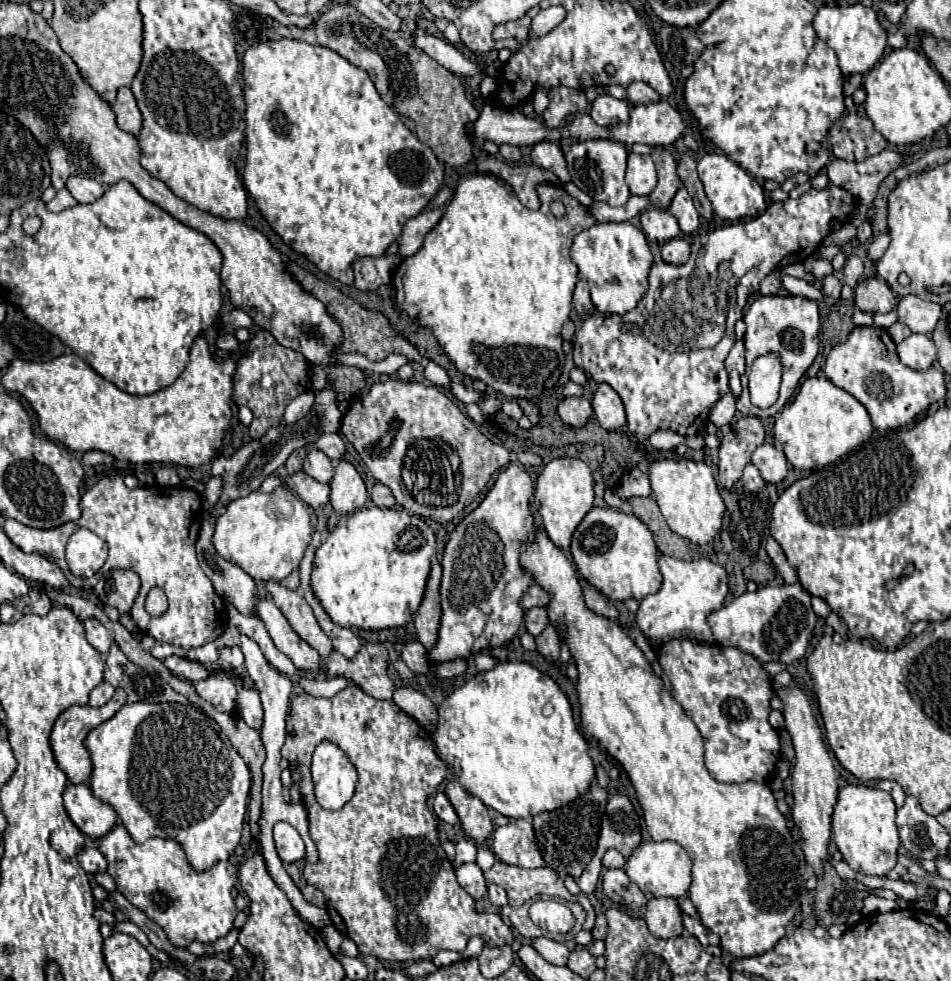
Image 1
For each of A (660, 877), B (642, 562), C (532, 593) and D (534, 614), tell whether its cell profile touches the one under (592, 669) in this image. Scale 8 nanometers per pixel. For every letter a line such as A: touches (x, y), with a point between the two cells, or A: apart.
A: touches (687, 853)
B: touches (574, 564)
C: touches (545, 591)
D: touches (547, 615)

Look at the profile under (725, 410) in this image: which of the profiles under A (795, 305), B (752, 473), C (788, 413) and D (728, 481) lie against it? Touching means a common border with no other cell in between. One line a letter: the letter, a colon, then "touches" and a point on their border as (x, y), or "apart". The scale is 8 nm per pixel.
A: touches (736, 406)
B: apart
C: apart
D: touches (731, 422)

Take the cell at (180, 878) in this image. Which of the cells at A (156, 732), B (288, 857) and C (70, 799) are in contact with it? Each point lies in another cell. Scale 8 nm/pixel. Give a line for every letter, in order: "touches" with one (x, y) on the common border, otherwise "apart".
A: touches (175, 841)
B: apart
C: touches (107, 832)

